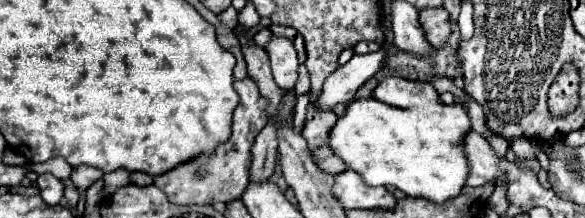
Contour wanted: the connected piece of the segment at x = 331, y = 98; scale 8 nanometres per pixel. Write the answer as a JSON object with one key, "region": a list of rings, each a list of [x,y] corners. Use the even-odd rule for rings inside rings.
{"region":[[[385,50],[371,54],[355,54],[353,60],[345,66],[339,66],[325,84],[317,100],[319,110],[331,110],[335,104],[345,104],[353,100],[355,92],[373,78],[385,66]]]}

